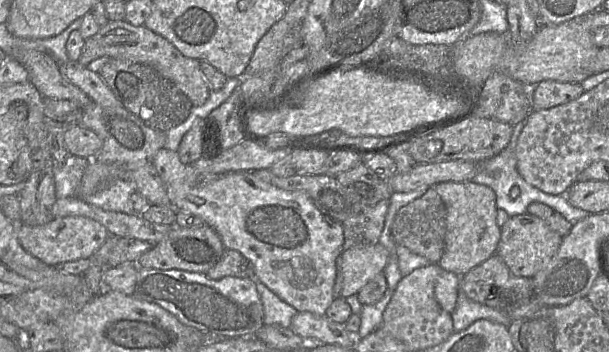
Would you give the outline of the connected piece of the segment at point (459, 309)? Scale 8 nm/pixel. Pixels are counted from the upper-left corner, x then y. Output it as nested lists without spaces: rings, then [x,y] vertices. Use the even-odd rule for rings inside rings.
[[[460,285],[458,288],[457,304],[451,316],[454,331],[456,332],[466,329],[479,319],[501,323],[507,327],[511,322],[511,319],[505,313],[469,299]]]

